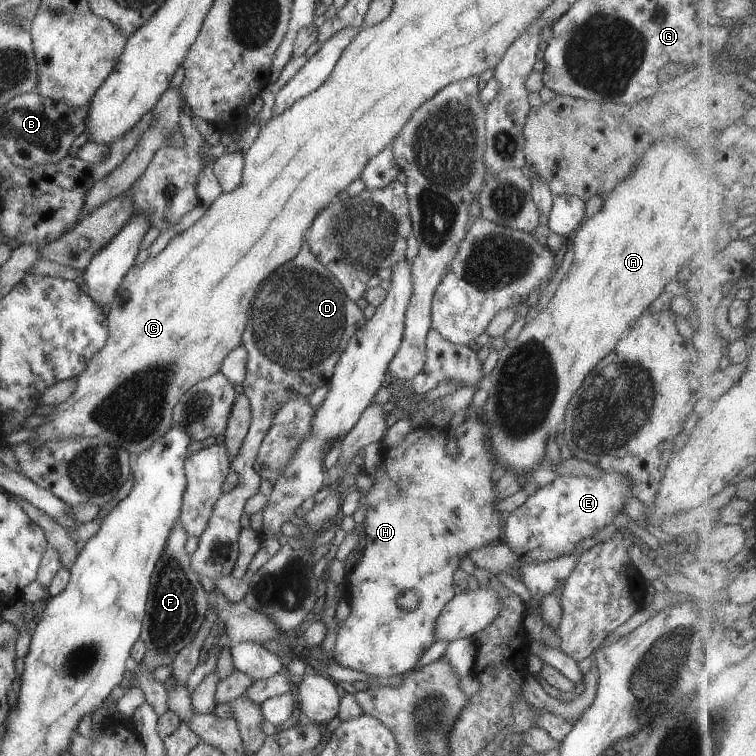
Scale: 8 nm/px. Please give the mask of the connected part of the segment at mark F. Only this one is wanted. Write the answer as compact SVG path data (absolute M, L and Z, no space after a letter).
M175 520L150 576L147 606L138 638L147 650L155 652L158 657L162 654L177 654L193 640L208 606L206 592L189 568L189 554L185 552L184 546L187 537L181 522Z

